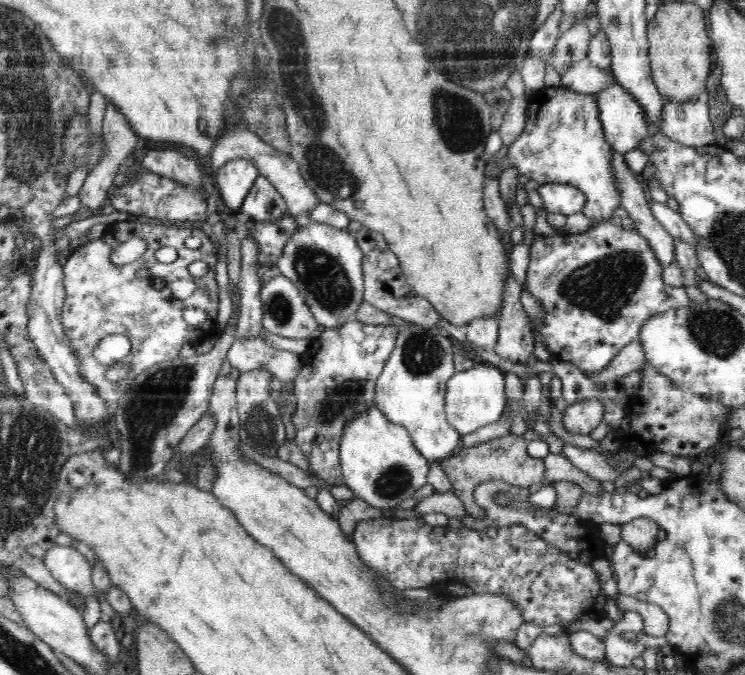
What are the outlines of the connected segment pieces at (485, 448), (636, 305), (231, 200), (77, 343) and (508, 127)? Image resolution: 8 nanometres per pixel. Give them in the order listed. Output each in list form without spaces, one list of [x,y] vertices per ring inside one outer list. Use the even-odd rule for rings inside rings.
[[[506,435],[478,444],[478,446],[474,446],[474,449],[460,447],[456,454],[437,462],[450,478],[452,484],[450,492],[454,493],[462,501],[467,516],[484,518],[485,510],[482,506],[478,506],[473,495],[475,488],[484,484],[484,482],[502,480],[519,487],[530,487],[534,484],[546,483],[546,479],[544,479],[546,467],[543,458],[534,458],[528,455],[527,446],[523,436]]]
[[[617,220],[598,222],[579,234],[568,231],[551,236],[534,234],[525,285],[543,308],[541,321],[531,324],[536,342],[544,343],[554,359],[571,362],[586,373],[600,372],[608,366],[621,349],[637,340],[641,324],[653,313],[680,308],[690,300],[684,287],[668,285],[663,279],[663,263],[655,255],[650,241],[635,228],[622,228]]]
[[[246,159],[231,160],[213,175],[216,191],[221,194],[219,198],[233,214],[239,215],[244,198],[260,175],[256,165]]]
[[[164,226],[164,230],[116,230],[116,236],[112,234],[102,235],[102,238],[88,241],[85,245],[79,246],[73,250],[66,263],[62,266],[64,278],[61,283],[65,288],[64,306],[61,308],[61,323],[65,328],[65,335],[69,338],[73,351],[76,353],[77,359],[82,365],[79,366],[79,372],[83,375],[83,379],[89,382],[96,392],[111,405],[125,394],[125,390],[129,387],[126,384],[115,384],[106,381],[106,372],[108,365],[100,364],[93,355],[94,347],[101,338],[107,334],[122,334],[130,339],[131,350],[126,360],[132,364],[132,372],[130,378],[136,378],[144,369],[154,367],[156,364],[164,361],[172,360],[179,356],[180,349],[186,345],[194,348],[195,344],[202,344],[206,339],[220,336],[221,330],[216,325],[216,316],[218,314],[218,285],[216,283],[216,262],[218,254],[214,243],[206,235],[204,231],[198,228],[184,228],[175,226]],[[190,236],[198,236],[201,240],[200,248],[190,249],[186,247],[186,238]],[[130,237],[140,237],[146,240],[146,252],[132,263],[124,264],[124,266],[114,266],[109,260],[112,251]],[[162,246],[173,246],[177,250],[177,259],[172,263],[160,263],[154,254],[156,250]],[[195,260],[202,260],[208,264],[208,272],[201,277],[193,277],[188,271],[188,266]],[[146,268],[150,274],[147,279],[138,279],[138,270]],[[186,278],[192,280],[196,284],[196,290],[186,299],[177,299],[170,291],[170,284],[175,280]],[[188,306],[192,308],[200,308],[206,312],[206,319],[202,325],[193,327],[184,321],[182,313]]]
[[[519,70],[512,72],[508,80],[505,80],[505,86],[512,91],[512,102],[506,111],[504,122],[500,125],[499,134],[503,140],[503,145],[509,148],[524,130],[528,98],[525,95],[526,86]]]

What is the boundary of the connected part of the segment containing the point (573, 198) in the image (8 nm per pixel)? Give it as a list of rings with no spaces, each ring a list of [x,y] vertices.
[[[571,184],[540,185],[536,190],[548,213],[576,214],[582,212],[587,205],[587,196]]]

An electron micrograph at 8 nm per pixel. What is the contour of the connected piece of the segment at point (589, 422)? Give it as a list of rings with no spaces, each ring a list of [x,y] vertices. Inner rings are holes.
[[[590,397],[568,405],[564,412],[563,423],[568,433],[589,435],[603,422],[604,403],[600,397]]]

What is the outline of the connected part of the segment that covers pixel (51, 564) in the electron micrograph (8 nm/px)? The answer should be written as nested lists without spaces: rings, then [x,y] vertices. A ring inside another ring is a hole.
[[[58,546],[48,550],[44,558],[46,568],[62,586],[84,595],[94,596],[94,583],[88,560],[72,546]]]

